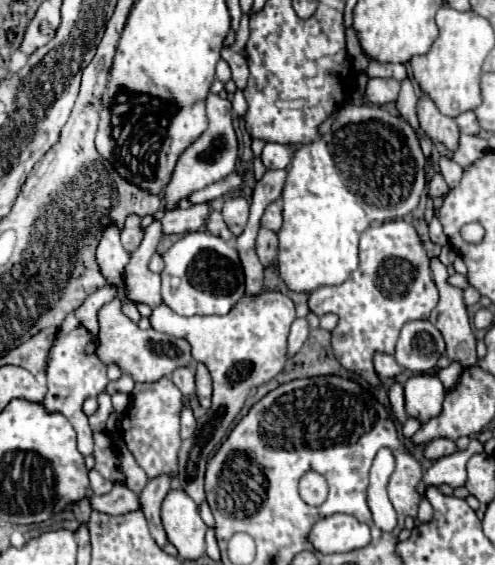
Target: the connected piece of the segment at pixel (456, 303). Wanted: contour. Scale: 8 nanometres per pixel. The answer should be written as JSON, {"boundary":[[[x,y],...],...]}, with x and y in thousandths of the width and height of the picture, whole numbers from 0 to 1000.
{"boundary":[[[871,457],[871,481],[875,481],[875,496],[887,510],[887,538],[871,552],[867,570],[875,570],[875,577],[895,591],[895,602],[903,609],[903,634],[947,651],[947,648],[964,644],[964,630],[960,630],[960,595],[956,595],[956,584],[947,573],[943,545],[935,538],[935,513],[903,503],[903,492],[907,492],[903,474],[883,457]]]}

